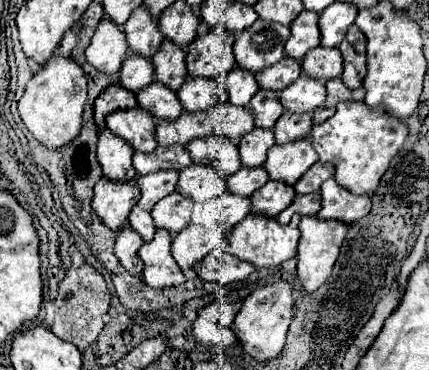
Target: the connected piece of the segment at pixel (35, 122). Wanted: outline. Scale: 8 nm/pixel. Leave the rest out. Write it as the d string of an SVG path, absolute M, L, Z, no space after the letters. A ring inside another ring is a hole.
M52 55L44 67L40 67L38 73L32 75L32 79L26 85L24 95L18 101L18 113L20 119L24 121L24 125L28 127L28 131L46 147L64 147L66 141L72 141L72 137L76 137L76 133L80 131L82 125L82 111L86 105L86 79L82 69L78 67L78 63L72 57L60 57L60 55Z

